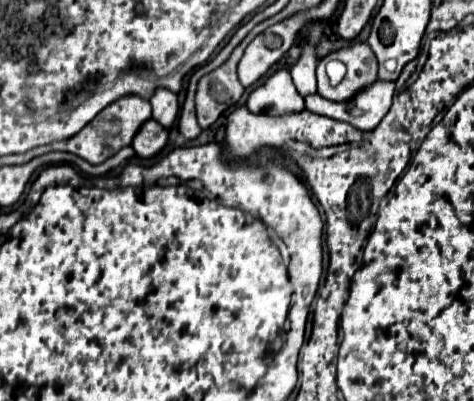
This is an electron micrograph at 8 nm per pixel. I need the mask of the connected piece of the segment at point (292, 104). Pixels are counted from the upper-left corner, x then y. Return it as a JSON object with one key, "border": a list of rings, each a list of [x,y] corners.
{"border":[[[275,70],[261,86],[257,86],[249,98],[247,108],[251,112],[269,112],[269,114],[287,114],[299,112],[305,108],[303,98],[295,92],[289,70]]]}

